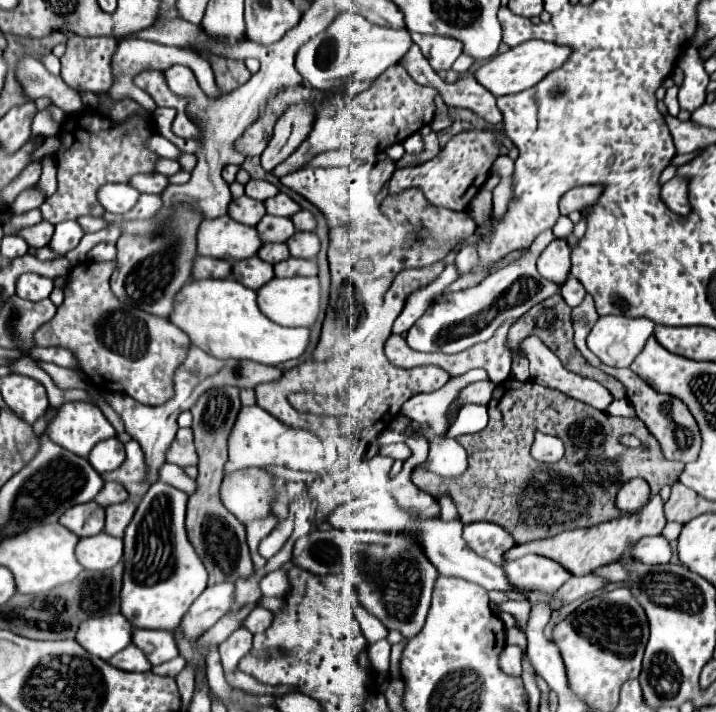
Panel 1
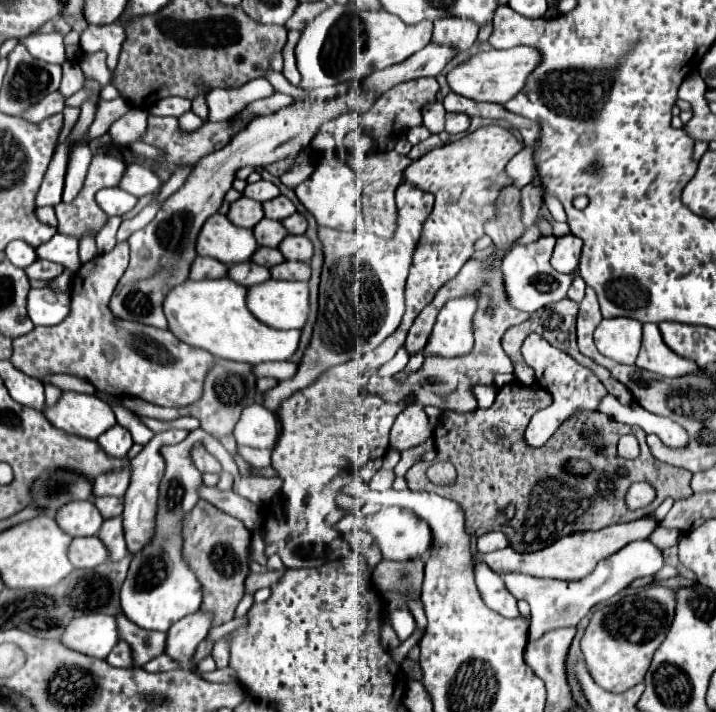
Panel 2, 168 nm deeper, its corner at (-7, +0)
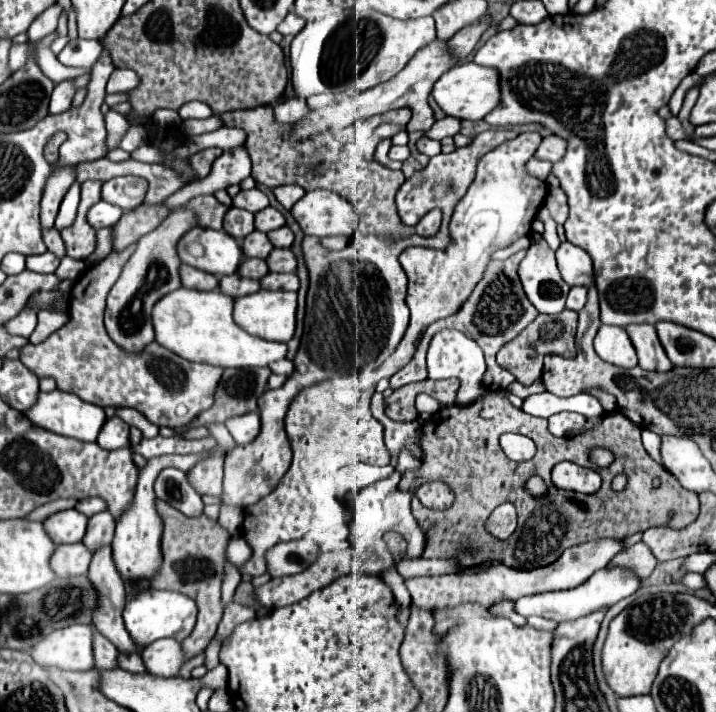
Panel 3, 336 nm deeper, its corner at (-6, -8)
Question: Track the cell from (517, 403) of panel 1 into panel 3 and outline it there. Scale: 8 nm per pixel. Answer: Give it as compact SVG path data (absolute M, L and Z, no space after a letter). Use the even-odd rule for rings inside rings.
M496 395L496 397L488 397L484 401L476 401L470 405L452 405L452 407L436 411L432 415L432 419L426 421L426 425L424 425L422 449L424 449L422 467L416 471L402 473L402 481L398 487L416 491L426 481L442 481L454 491L454 497L456 497L452 507L448 507L446 511L432 511L432 509L424 507L418 497L412 497L412 515L418 521L422 521L422 525L434 525L434 529L428 529L428 533L426 533L426 553L424 553L426 559L430 559L430 557L438 557L438 559L456 557L458 553L466 553L472 557L456 557L466 567L482 565L486 561L498 559L498 561L502 561L510 567L516 567L516 569L534 569L534 567L542 567L542 565L556 561L562 555L562 551L572 545L580 545L580 543L586 543L592 539L604 539L604 537L626 539L628 535L632 535L636 531L646 531L648 527L664 525L664 523L668 523L668 513L672 513L670 525L676 529L686 527L690 521L694 521L698 517L698 495L694 491L684 489L672 473L668 473L660 463L656 463L646 453L646 449L642 447L642 441L640 441L640 427L636 423L628 421L620 411L606 413L606 417L602 417L602 421L596 427L592 427L576 437L564 439L564 437L554 437L548 431L546 419L532 417L532 415L524 413L522 409L514 407L506 397ZM504 433L520 433L520 435L534 439L536 447L538 447L536 457L532 457L530 461L524 461L524 463L512 463L504 455L504 451L498 443L500 435L504 435ZM596 445L608 447L616 455L616 461L610 467L600 469L600 475L604 479L602 489L596 491L594 495L584 495L584 493L576 493L576 491L566 493L562 489L556 489L550 481L552 467L560 461L574 461L574 463L588 467L588 455L586 455L588 447L596 447ZM618 473L628 475L628 487L622 493L614 493L610 489L610 481ZM534 475L542 477L548 487L546 495L542 495L542 497L534 497L526 491L526 479L534 477ZM506 501L514 503L514 507L518 511L518 529L514 531L514 535L510 535L508 539L502 541L502 539L492 537L484 529L484 523L486 523L486 517L492 513L492 509L496 509L496 505L502 505Z

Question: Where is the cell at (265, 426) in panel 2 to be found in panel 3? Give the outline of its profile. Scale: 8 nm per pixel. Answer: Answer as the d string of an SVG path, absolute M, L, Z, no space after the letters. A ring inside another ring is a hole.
M246 413L242 417L234 417L226 421L226 427L238 445L248 445L260 435L260 415Z

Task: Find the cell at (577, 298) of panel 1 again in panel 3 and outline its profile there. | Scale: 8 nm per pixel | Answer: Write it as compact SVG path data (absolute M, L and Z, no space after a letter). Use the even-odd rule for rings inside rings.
M572 287L566 299L566 307L572 311L580 311L586 303L586 287Z

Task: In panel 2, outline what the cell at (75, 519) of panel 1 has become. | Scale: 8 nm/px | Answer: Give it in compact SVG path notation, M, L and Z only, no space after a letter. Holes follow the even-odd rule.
M73 501L59 509L55 521L71 537L91 537L97 535L103 517L91 501Z

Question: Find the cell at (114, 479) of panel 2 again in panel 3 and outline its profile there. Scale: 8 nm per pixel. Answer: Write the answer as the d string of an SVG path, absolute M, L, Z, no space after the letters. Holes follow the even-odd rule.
M88 497L88 499L82 499L82 501L76 503L76 509L78 509L80 513L84 513L86 517L92 517L92 515L104 511L106 507L108 507L106 501L100 499L100 497Z

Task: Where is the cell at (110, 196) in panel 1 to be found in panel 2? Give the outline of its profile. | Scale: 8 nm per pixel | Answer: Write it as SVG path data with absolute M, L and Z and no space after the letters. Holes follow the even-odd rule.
M111 187L111 189L101 189L95 201L107 213L107 217L113 217L113 215L123 215L131 211L137 203L137 197L119 187Z

